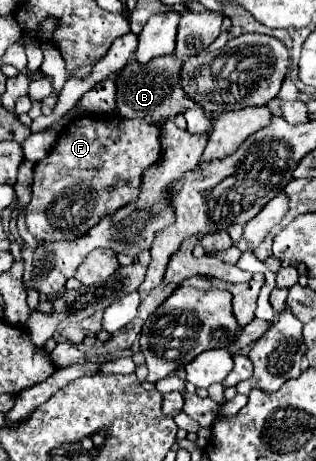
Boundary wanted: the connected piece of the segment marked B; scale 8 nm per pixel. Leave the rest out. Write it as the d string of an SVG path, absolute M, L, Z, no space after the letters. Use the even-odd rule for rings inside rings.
M165 54L149 60L147 64L141 64L137 60L131 60L115 80L117 94L117 110L125 118L143 118L143 120L163 120L163 118L173 118L179 112L185 112L191 108L195 102L185 94L181 86L181 66L185 64L187 58L175 56L175 54Z

